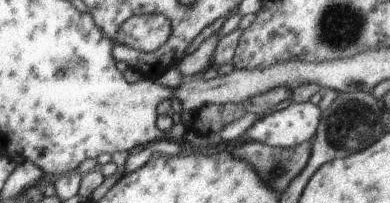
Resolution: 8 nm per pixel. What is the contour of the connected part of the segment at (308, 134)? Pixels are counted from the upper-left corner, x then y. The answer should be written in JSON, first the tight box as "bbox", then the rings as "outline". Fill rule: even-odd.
{"bbox":[246,102,322,148],"outline":[[[293,102],[285,109],[256,120],[246,131],[249,141],[293,148],[313,140],[322,119],[319,105]]]}

